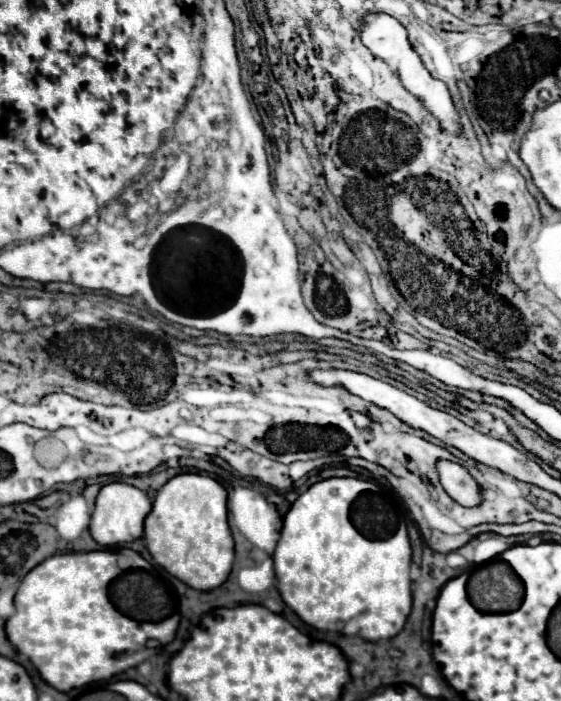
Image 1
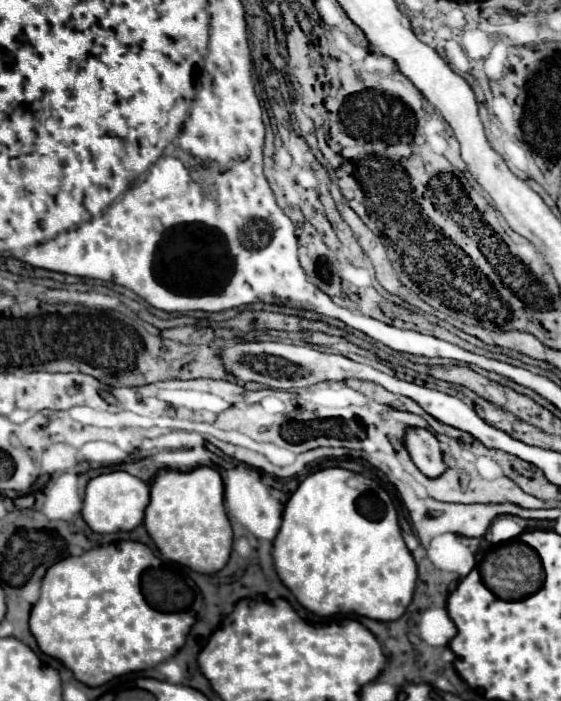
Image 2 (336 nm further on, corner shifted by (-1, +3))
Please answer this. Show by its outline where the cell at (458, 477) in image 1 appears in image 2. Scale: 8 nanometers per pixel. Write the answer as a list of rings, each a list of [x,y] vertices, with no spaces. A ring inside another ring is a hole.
[[[408,430],[406,434],[406,448],[410,452],[410,458],[418,466],[422,474],[428,478],[438,478],[446,472],[444,454],[440,450],[440,442],[436,436],[428,430]]]

